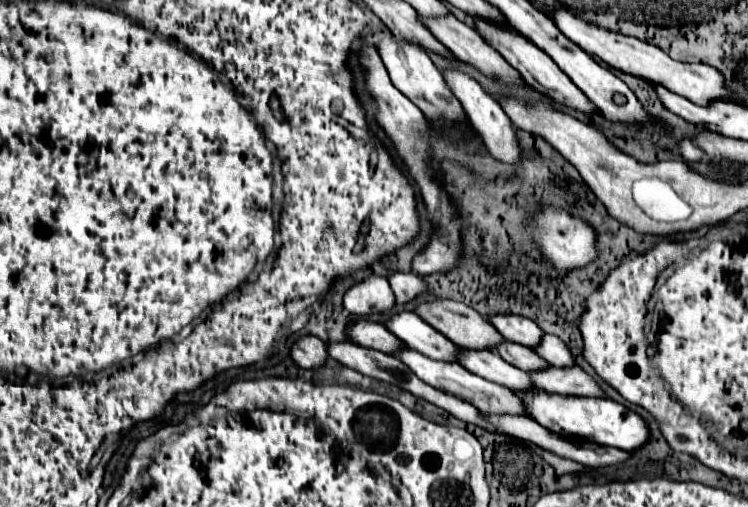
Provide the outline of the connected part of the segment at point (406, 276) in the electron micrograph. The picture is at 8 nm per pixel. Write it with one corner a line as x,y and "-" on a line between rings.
396,271
388,277
388,281
390,281
390,287
396,293
396,301
400,305
410,303
424,293
430,293
430,289
426,289
426,281
422,281
422,277
414,275
414,273

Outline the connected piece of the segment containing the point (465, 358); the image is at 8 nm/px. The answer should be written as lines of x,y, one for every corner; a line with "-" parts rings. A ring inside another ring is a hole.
462,349
458,355
458,361
466,369
470,369
470,373
484,377
486,381
494,381
498,385
504,385
512,391
536,389
536,385
530,381
530,377
526,377
526,371
516,369
514,365
502,361
502,357
498,357
498,353

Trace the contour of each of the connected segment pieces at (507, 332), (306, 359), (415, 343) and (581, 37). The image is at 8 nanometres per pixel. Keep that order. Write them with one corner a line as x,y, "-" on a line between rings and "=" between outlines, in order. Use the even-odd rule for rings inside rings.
494,315
490,317
490,323
512,343
526,345
534,349
538,341
542,341
544,333
542,329
528,317
514,317
514,315
=
302,337
294,347
292,347
292,359
302,367
302,369
318,369
326,363
328,359
328,349
326,343
320,341
318,337
=
396,313
386,327
410,349
418,349
418,353
434,359
434,361
454,361
454,353
458,353
458,345
448,341
442,333
422,321
416,313
=
566,9
552,13
552,19
568,39
572,39
576,45
580,45
586,53
598,55
602,61
606,61
614,69
620,69
620,71
630,73
634,77
642,77
650,83
666,85
666,89
672,89
674,93
678,93
678,95
682,95
688,101
694,101
698,105
708,105
710,101
732,99
732,93
726,89
724,75
710,65
702,65
702,63
700,65
688,65
688,63
674,61
662,49
658,49
654,45
648,45
648,43
638,41
634,37
626,37
626,35
620,35
620,33
606,31
606,29
594,25
594,23
586,23

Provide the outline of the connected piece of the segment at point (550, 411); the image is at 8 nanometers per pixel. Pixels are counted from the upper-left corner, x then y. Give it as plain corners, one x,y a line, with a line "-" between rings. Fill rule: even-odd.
542,389
518,393
518,397
524,401
532,419
536,419
540,425
544,425
546,429
550,429
562,437
594,441
598,445
616,447
622,451
636,451
650,441
648,423
636,411
630,411
612,399
562,397
562,395
546,393

